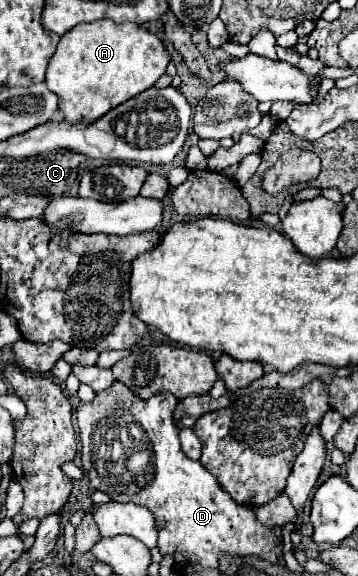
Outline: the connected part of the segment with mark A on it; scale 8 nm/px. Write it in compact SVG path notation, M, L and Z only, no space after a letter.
M105 19L77 25L61 37L49 61L45 83L57 95L59 111L69 123L89 125L113 107L149 89L165 73L167 63L169 55L153 33L135 23L115 25Z

